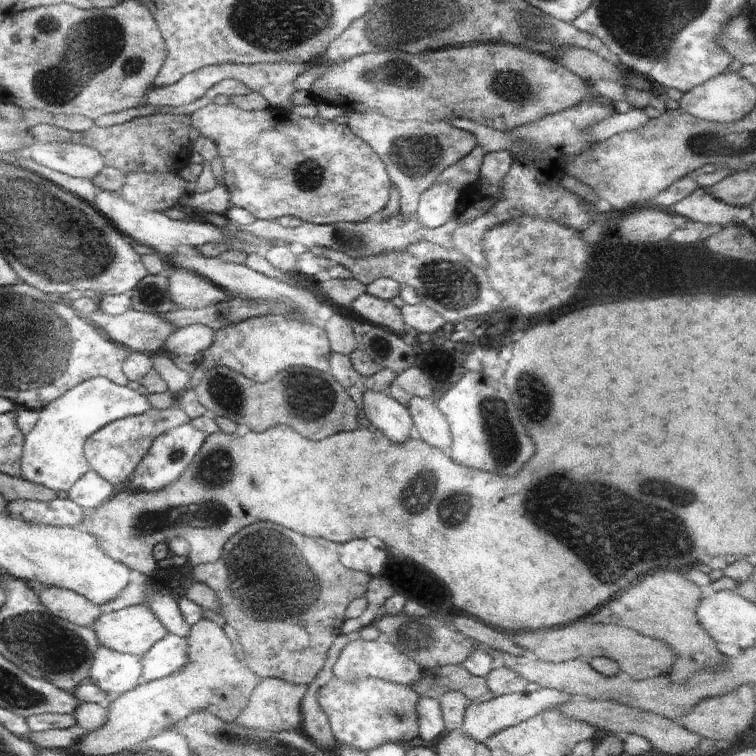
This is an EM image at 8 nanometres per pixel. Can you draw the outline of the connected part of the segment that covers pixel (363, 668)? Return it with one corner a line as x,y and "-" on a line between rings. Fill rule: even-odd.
361,638
348,643
348,648
340,654
338,662
334,664
334,674
346,682
354,682
356,676
370,676
370,678
380,678
380,680
400,683
414,688
417,681
421,679
423,670
416,661
409,657
406,651
400,650
398,646
389,642
363,641

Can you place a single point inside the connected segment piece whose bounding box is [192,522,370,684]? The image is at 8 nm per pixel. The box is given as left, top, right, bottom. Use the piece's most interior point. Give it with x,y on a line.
256,580

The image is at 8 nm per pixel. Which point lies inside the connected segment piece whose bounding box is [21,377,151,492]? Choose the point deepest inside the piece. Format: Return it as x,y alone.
53,456

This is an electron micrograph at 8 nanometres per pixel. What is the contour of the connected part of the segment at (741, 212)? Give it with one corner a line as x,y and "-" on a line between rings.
703,187
670,206
668,212
686,216
690,224
700,228
703,224
749,225
753,216
750,207
726,204

